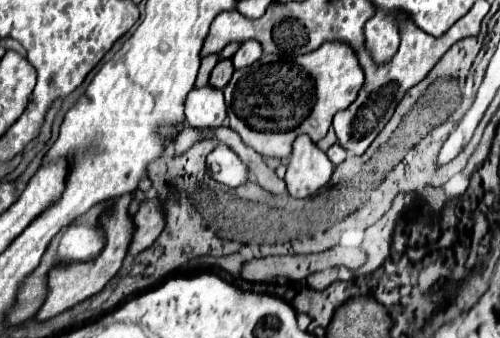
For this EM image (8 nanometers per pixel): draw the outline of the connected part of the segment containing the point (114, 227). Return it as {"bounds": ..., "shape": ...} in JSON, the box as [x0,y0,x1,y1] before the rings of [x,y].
{"bounds":[34,193,134,319],"shape":[[[131,193],[120,196],[115,202],[114,209],[100,217],[100,225],[106,235],[106,247],[98,259],[88,261],[88,263],[61,264],[52,269],[52,275],[48,275],[48,299],[44,299],[40,311],[36,313],[34,319],[52,319],[52,317],[68,311],[70,307],[82,303],[84,299],[100,293],[104,289],[104,285],[120,271],[122,261],[128,253],[128,245],[132,241],[132,233],[134,233],[132,217],[128,217],[128,207],[132,198]]]}

